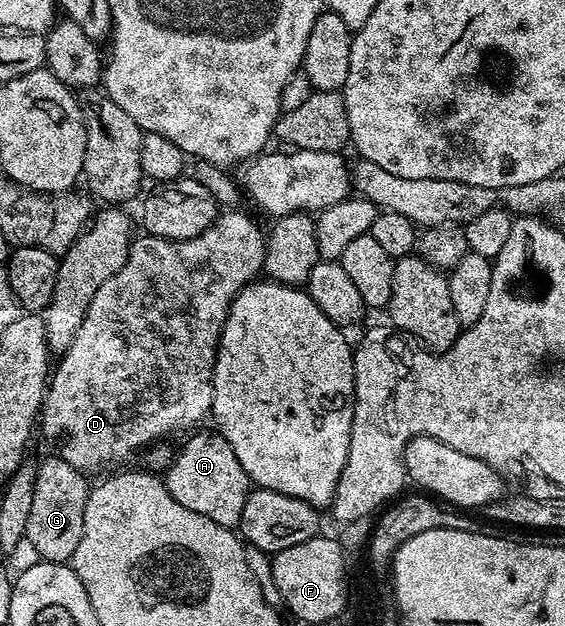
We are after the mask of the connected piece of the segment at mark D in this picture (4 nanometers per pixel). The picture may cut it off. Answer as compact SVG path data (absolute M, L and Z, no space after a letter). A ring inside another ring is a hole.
M231 208L229 211L219 212L218 217L208 226L207 229L201 233L199 237L193 237L187 241L169 241L163 237L152 237L149 235L141 235L142 237L135 236L130 242L130 250L128 251L128 259L124 263L124 267L120 267L120 271L116 271L116 275L112 275L108 279L108 283L104 283L104 287L100 287L100 291L96 291L96 295L92 298L92 304L88 306L88 315L84 315L84 323L80 323L80 331L76 331L76 339L72 339L72 347L68 347L66 353L61 354L60 360L62 361L53 366L52 372L48 378L48 384L46 386L46 395L42 398L42 411L40 414L40 433L46 436L46 441L51 445L53 456L64 459L64 463L72 463L72 467L81 469L83 473L90 475L93 474L92 471L96 469L110 469L106 471L114 471L122 465L125 461L130 461L134 456L141 454L143 451L150 448L151 445L157 445L159 443L165 442L166 437L170 437L173 433L185 434L187 431L193 430L194 425L202 416L207 416L210 413L210 408L212 407L212 391L214 390L214 364L216 363L216 355L218 354L218 340L222 334L222 328L224 327L224 319L228 315L230 310L230 305L236 299L236 295L241 291L245 285L249 285L251 281L255 280L262 273L262 264L266 258L266 239L264 236L264 229L261 229L252 218L246 213L241 213L240 210Z

